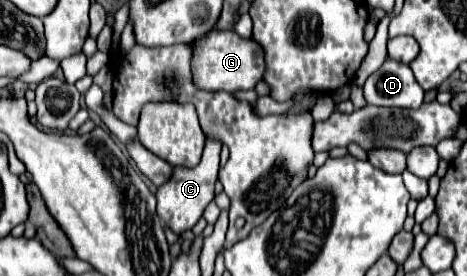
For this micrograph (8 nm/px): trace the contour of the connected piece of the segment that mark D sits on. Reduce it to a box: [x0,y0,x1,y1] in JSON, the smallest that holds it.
[365,59,423,107]

